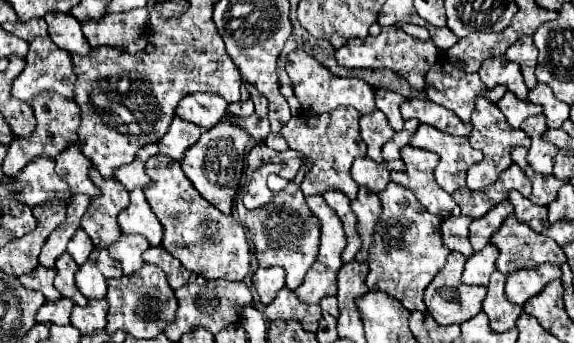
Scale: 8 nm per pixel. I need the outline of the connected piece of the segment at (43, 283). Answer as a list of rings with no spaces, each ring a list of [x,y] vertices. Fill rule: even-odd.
[[[36,268],[36,272],[32,272],[32,276],[22,276],[20,282],[22,286],[30,288],[30,290],[36,290],[36,292],[42,292],[46,300],[60,300],[62,294],[54,288],[54,278],[56,278],[56,270],[54,268]]]

